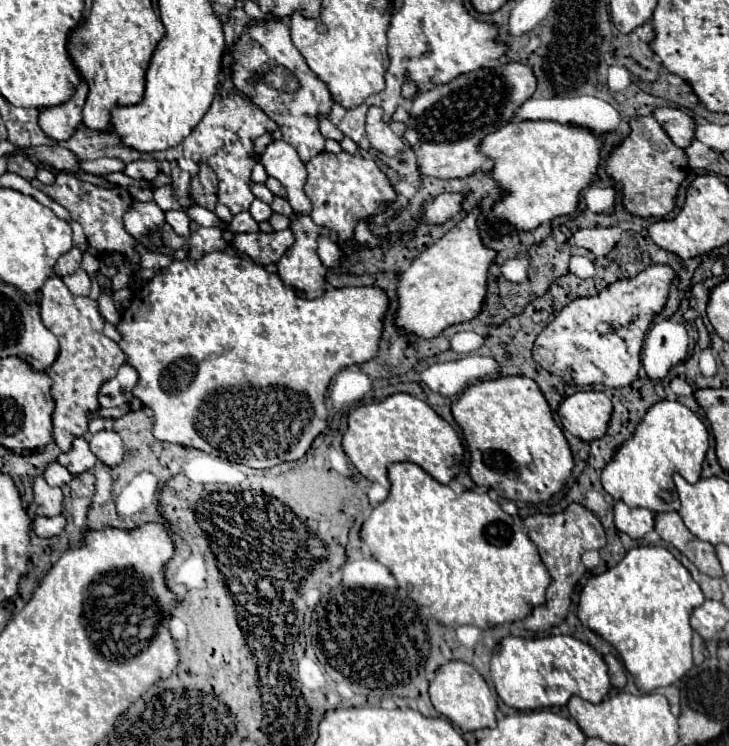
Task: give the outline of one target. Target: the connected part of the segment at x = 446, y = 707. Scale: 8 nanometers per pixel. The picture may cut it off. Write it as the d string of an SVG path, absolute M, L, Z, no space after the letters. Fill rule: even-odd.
M450 660L436 670L436 678L430 682L430 700L434 708L462 730L478 730L496 726L496 698L492 696L486 680L462 660Z

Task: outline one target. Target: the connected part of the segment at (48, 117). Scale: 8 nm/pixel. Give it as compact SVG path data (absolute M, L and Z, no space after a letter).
M82 80L78 92L68 102L60 106L42 108L38 116L38 124L42 132L56 142L68 140L76 132L76 128L82 124L82 108L84 108L86 96L88 96L88 86Z

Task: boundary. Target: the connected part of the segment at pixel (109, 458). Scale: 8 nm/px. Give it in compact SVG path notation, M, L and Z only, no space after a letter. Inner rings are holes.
M100 430L90 436L90 450L98 456L100 462L114 468L122 462L124 456L124 442L114 430Z

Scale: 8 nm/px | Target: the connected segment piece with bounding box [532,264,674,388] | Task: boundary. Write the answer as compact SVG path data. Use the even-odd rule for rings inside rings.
M654 264L640 272L634 278L624 278L608 288L604 288L600 294L590 298L576 298L570 304L562 308L562 312L538 334L532 354L534 360L546 368L552 374L558 374L564 378L566 384L606 384L612 388L628 386L636 380L638 368L640 368L640 350L644 342L644 334L652 322L652 318L664 308L668 298L668 288L674 278L674 270L666 264Z

